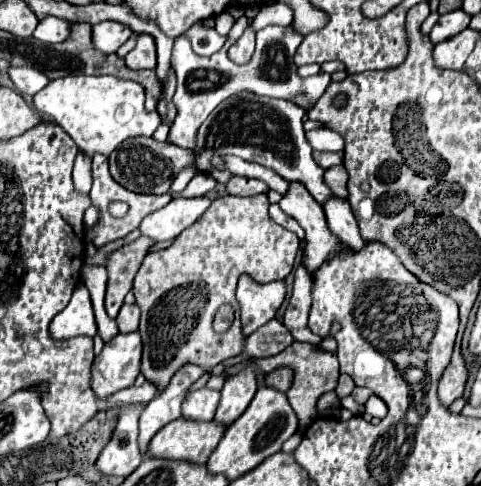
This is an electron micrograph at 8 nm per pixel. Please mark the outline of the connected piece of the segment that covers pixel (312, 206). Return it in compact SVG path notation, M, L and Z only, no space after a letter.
M290 182L288 192L282 196L279 202L280 208L298 220L298 224L306 230L306 268L310 274L320 268L320 264L328 258L328 254L334 254L340 240L332 236L332 232L326 226L324 210L322 206L304 190L302 182Z

